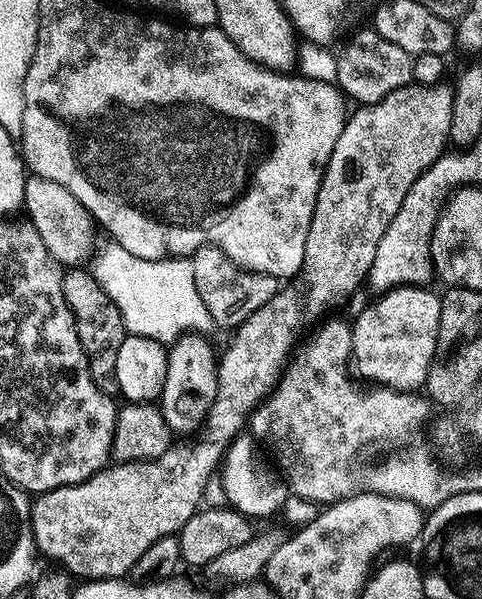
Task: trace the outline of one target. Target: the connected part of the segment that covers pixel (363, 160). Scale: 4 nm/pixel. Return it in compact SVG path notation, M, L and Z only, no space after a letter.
M410 83L400 89L393 90L391 94L385 95L379 102L356 108L356 113L354 110L348 116L345 127L341 131L341 139L337 139L337 143L333 147L333 155L329 159L326 169L323 171L323 182L317 191L317 203L313 211L313 223L309 223L309 239L305 239L305 259L303 260L301 275L296 276L290 283L284 284L280 288L279 293L273 295L273 299L269 299L269 303L265 303L265 307L261 307L261 311L253 311L253 315L249 315L249 319L245 319L245 323L234 330L232 337L235 338L232 339L231 346L224 353L222 350L221 356L217 361L219 366L217 399L213 399L213 407L207 412L207 420L194 438L196 441L192 445L172 444L170 449L166 449L161 456L154 457L152 461L124 461L112 464L110 467L98 469L89 480L81 482L80 485L62 485L56 489L51 489L45 494L36 496L31 507L31 526L33 527L33 535L35 536L35 548L42 556L44 553L47 557L56 557L57 560L64 564L62 566L69 573L79 579L102 579L105 577L123 579L134 570L137 559L141 559L141 555L145 555L145 550L148 547L153 547L153 543L157 543L157 539L176 536L179 530L185 527L185 523L189 523L189 519L193 514L199 512L201 506L204 504L203 492L206 491L207 484L211 481L211 476L214 473L216 476L223 458L227 455L227 449L230 447L232 441L244 432L245 426L248 424L249 418L254 413L255 408L279 384L281 374L287 368L293 354L296 352L297 346L295 347L295 344L298 343L299 336L310 327L311 321L317 320L318 317L321 317L320 319L326 318L328 316L326 313L330 309L337 308L346 297L351 297L358 291L359 284L362 286L366 282L367 276L370 275L371 268L373 267L373 259L377 255L377 243L381 243L381 235L385 235L389 223L393 223L393 215L397 215L397 211L401 207L405 195L409 195L409 191L417 183L417 179L421 174L433 167L435 161L439 160L448 148L451 136L454 99L455 91L450 84L447 86L447 83L440 83L438 85L416 85Z

